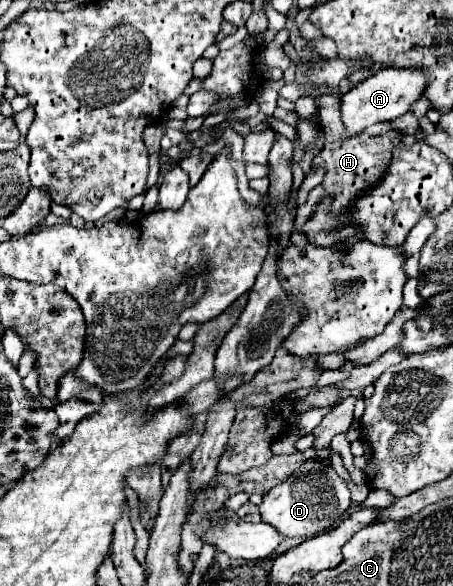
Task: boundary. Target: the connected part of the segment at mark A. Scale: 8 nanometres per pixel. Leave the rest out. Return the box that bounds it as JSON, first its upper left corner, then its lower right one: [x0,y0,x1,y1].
[342,70,426,136]

